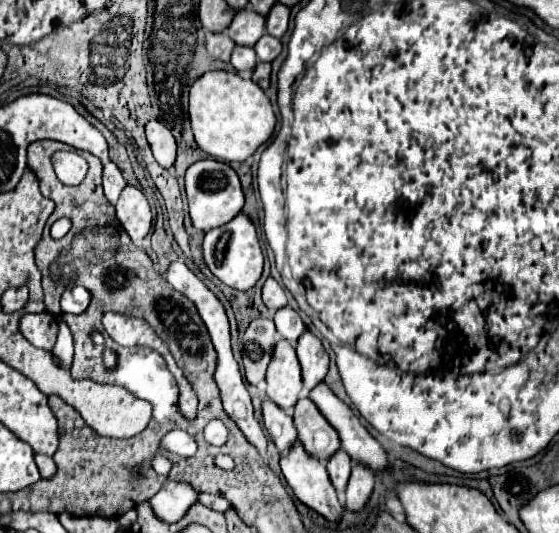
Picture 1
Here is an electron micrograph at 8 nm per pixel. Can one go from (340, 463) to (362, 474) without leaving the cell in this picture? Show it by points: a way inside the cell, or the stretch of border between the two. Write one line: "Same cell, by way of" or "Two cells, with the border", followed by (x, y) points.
Two cells, with the border (343, 498), (345, 496), (345, 490), (346, 485), (348, 484), (348, 479), (350, 478), (351, 466), (353, 461)

